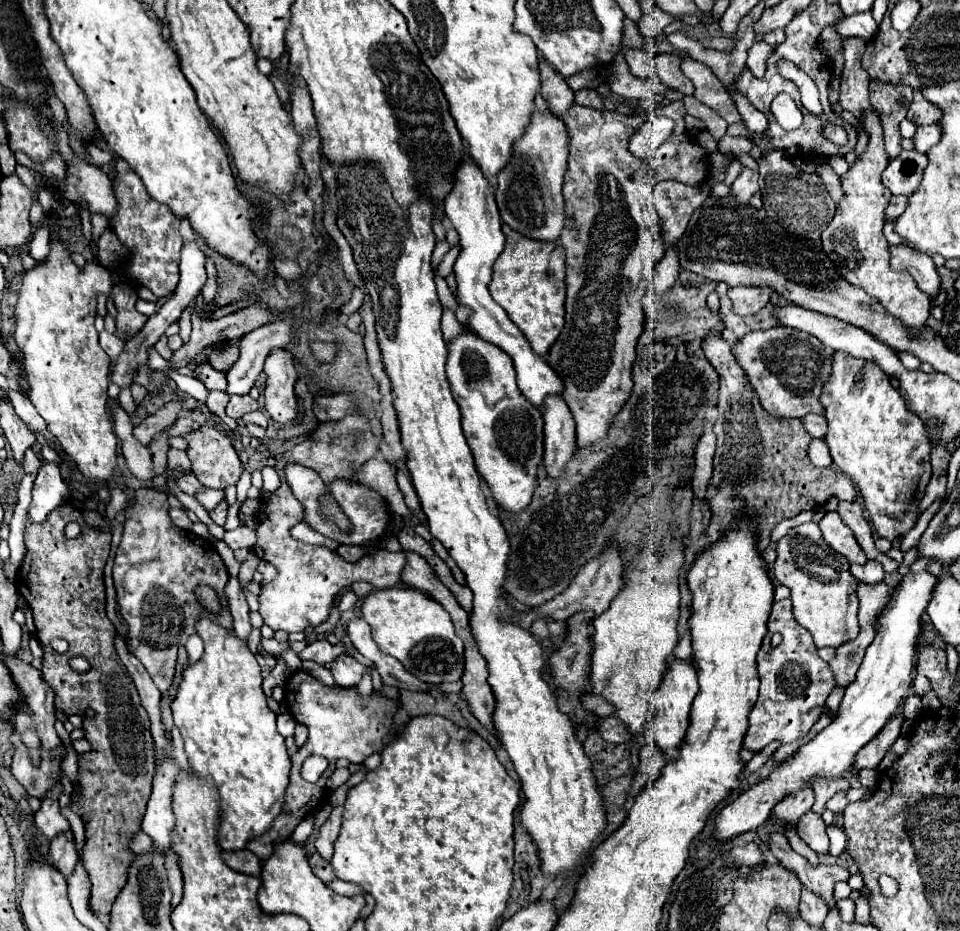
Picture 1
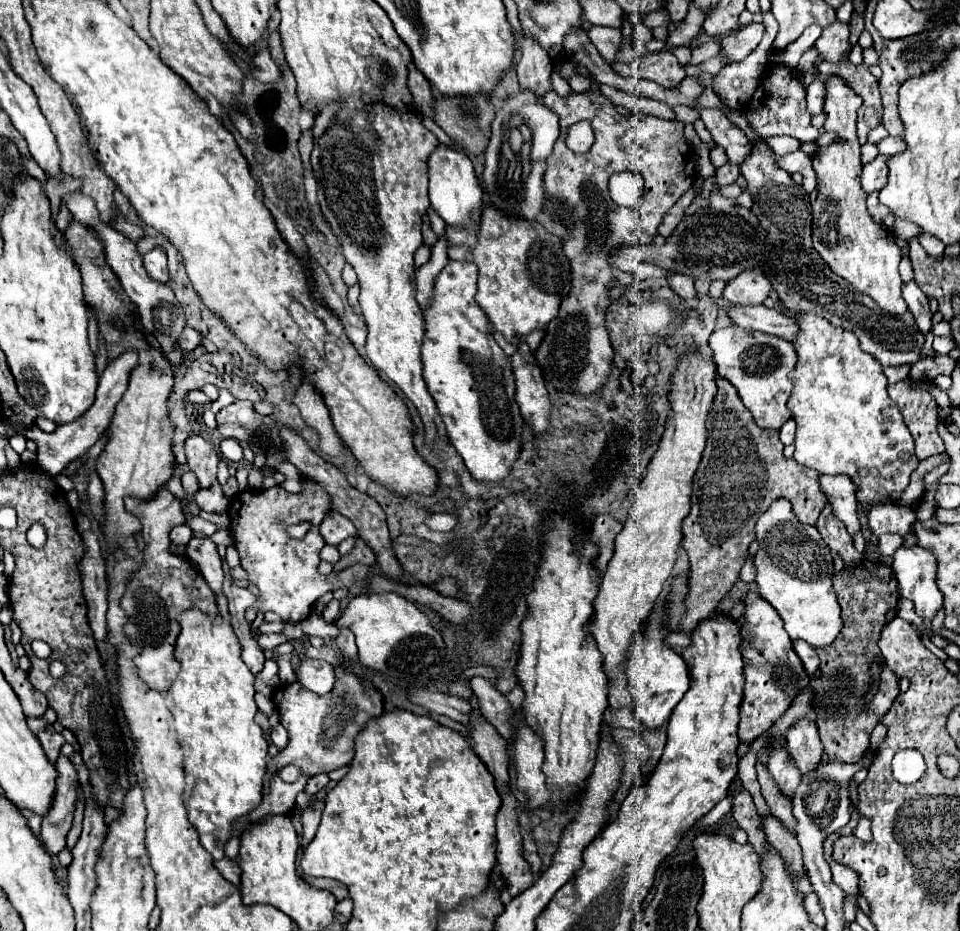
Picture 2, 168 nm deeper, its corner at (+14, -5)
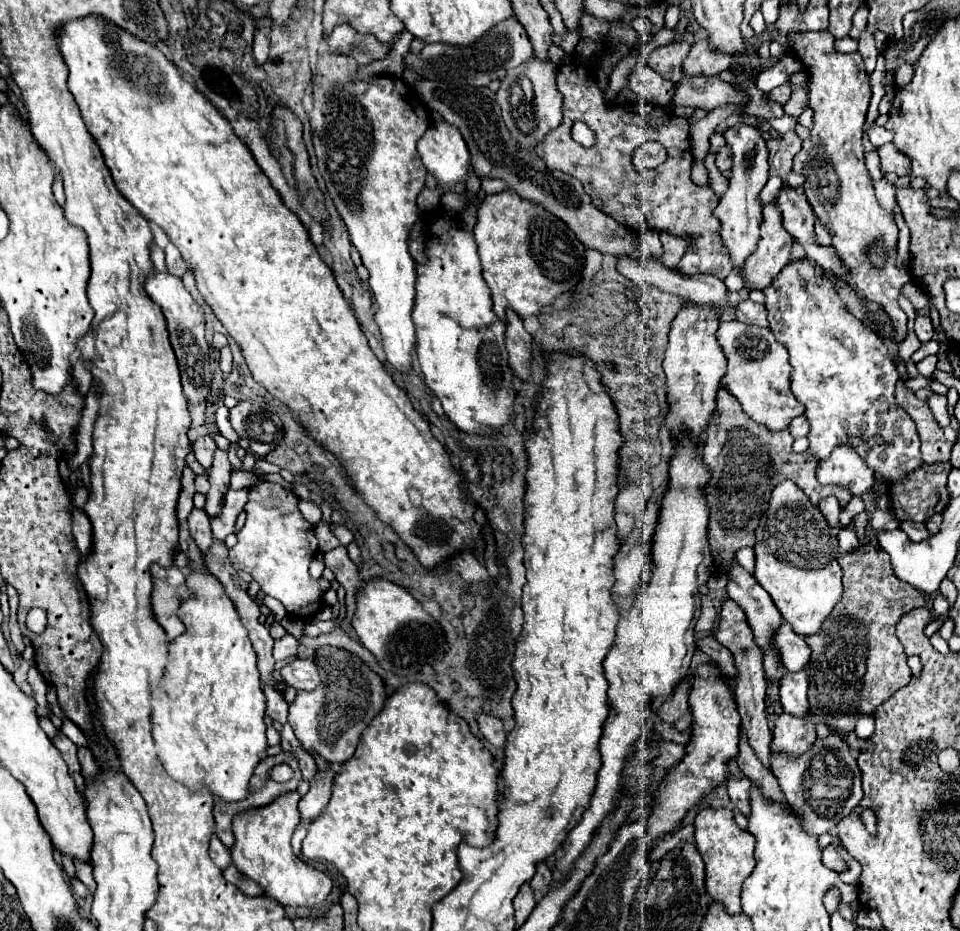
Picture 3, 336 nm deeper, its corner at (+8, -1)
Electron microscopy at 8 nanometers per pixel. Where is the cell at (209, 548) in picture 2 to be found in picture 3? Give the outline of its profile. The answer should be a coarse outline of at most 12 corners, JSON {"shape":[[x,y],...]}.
{"shape":[[194,508],[188,516],[190,536],[202,552],[212,544],[210,518]]}

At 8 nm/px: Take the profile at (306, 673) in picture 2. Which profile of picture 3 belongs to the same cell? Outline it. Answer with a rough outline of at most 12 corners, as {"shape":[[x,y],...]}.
{"shape":[[294,660],[280,670],[286,686],[314,690],[320,674],[314,660]]}

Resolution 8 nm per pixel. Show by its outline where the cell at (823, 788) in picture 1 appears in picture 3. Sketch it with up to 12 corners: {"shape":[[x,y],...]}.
{"shape":[[804,670],[780,678],[780,702],[788,714],[808,714]]}

